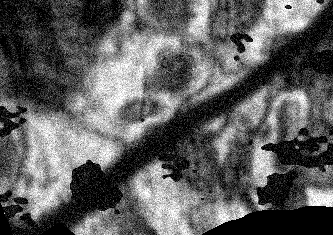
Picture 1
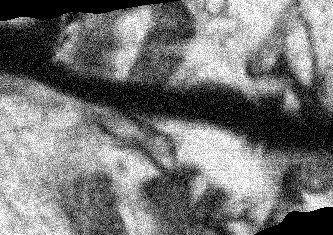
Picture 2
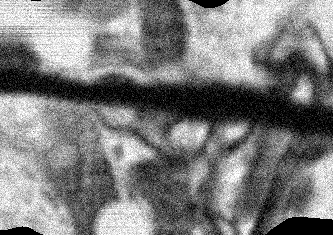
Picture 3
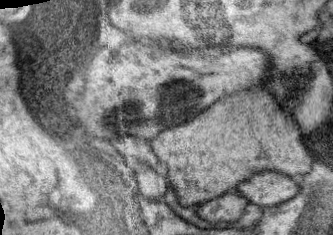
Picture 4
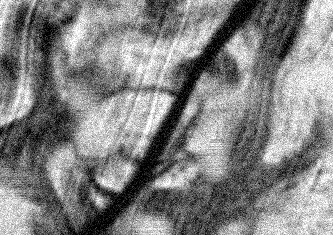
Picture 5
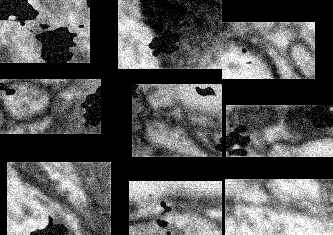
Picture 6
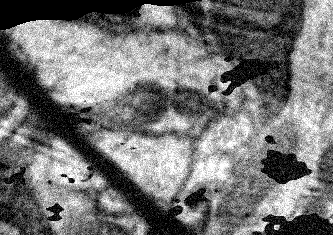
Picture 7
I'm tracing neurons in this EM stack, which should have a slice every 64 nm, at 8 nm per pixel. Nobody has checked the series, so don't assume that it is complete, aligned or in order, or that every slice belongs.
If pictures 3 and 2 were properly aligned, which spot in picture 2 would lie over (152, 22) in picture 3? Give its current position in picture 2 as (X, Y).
(159, 24)

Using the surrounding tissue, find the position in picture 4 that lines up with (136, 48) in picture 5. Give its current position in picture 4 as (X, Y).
(244, 56)

